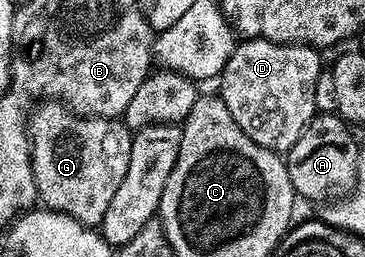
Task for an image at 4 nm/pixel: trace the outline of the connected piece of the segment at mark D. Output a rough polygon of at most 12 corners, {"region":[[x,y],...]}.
{"region":[[241,41],[218,97],[256,145],[294,148],[317,114],[314,46]]}

